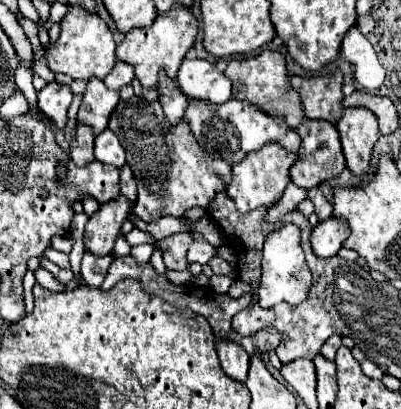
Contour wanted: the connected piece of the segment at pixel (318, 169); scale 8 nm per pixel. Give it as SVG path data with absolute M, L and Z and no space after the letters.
M309 122L305 126L307 126L305 130L297 128L297 132L301 134L301 150L297 152L297 162L293 162L293 166L289 168L289 174L291 174L293 184L301 188L313 188L321 184L323 180L337 176L345 168L345 156L339 142L339 132L331 122Z

